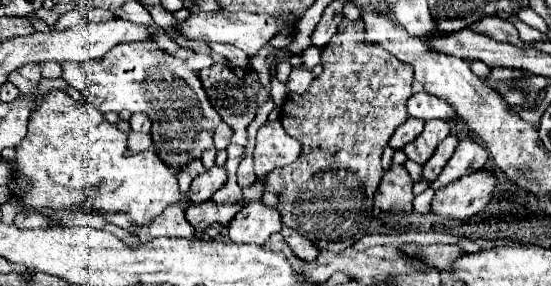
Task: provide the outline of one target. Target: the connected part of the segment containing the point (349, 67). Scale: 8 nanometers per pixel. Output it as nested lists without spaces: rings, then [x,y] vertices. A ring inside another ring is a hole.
[[[346,17],[338,23],[338,31],[332,37],[332,41],[326,45],[326,49],[322,49],[322,67],[324,71],[314,79],[314,83],[306,93],[286,95],[280,121],[286,133],[300,141],[302,153],[292,165],[284,169],[276,169],[272,177],[264,179],[266,191],[262,203],[274,207],[280,213],[282,223],[286,227],[298,231],[302,237],[312,241],[318,249],[342,253],[344,249],[352,247],[354,241],[364,237],[366,229],[370,227],[374,193],[384,175],[380,157],[396,127],[408,119],[406,101],[412,97],[410,85],[414,73],[412,69],[408,69],[408,65],[396,61],[396,57],[384,53],[384,49],[378,49],[376,45],[368,45],[364,41],[362,21],[354,23],[348,21]],[[332,47],[340,47],[344,51],[340,59],[326,57],[328,49]]]

